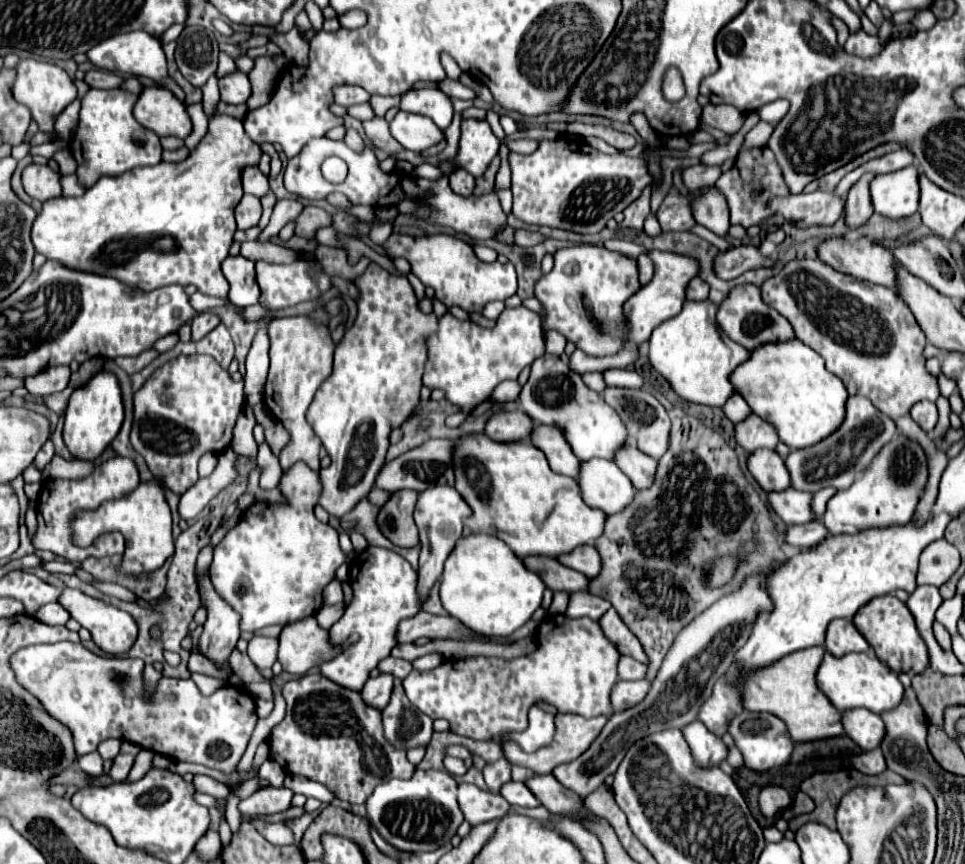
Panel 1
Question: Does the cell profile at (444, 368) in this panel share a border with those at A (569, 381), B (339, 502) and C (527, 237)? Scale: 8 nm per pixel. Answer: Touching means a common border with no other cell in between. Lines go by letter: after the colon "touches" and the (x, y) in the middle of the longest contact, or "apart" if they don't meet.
A: touches (537, 358)
B: touches (426, 352)
C: apart

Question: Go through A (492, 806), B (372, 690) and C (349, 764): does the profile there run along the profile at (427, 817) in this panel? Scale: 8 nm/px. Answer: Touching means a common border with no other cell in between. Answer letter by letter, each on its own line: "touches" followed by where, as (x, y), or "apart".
A: touches (458, 803)
B: apart
C: touches (389, 780)

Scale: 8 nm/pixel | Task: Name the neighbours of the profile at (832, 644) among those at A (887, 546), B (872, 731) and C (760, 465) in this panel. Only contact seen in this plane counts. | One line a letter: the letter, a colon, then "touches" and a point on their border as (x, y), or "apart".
A: touches (829, 623)
B: apart
C: apart

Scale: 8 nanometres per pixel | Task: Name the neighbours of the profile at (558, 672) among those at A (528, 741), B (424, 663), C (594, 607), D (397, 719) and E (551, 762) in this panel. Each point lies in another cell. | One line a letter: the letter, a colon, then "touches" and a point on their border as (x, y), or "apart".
A: touches (527, 721)
B: touches (429, 669)
C: touches (581, 617)
D: touches (410, 701)
E: touches (582, 715)

